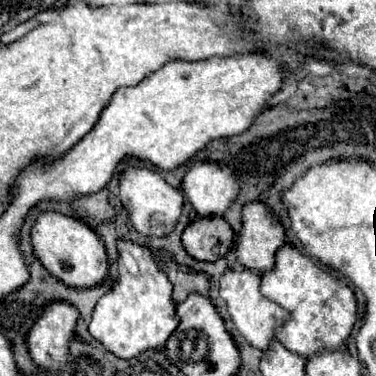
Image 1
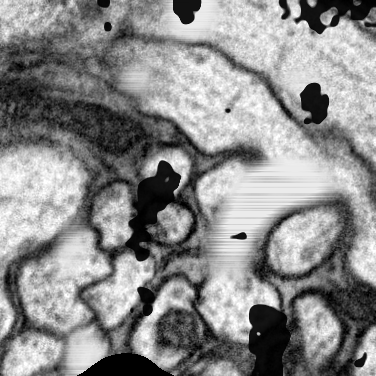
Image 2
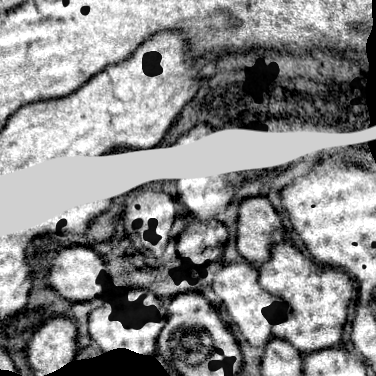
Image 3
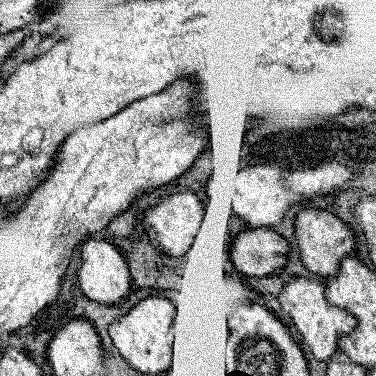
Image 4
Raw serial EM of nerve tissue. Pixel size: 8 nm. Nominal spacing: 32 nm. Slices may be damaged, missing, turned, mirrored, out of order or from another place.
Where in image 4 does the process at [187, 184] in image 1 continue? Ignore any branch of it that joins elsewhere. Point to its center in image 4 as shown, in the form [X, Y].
[258, 194]

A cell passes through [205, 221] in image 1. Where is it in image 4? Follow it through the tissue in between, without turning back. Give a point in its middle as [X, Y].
[258, 251]

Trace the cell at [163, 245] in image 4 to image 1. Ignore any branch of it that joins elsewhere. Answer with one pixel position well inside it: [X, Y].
[153, 207]

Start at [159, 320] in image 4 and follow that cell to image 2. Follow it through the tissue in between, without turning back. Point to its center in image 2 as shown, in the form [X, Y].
[237, 305]

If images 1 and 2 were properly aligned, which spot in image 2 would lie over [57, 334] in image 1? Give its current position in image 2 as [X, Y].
[315, 322]

